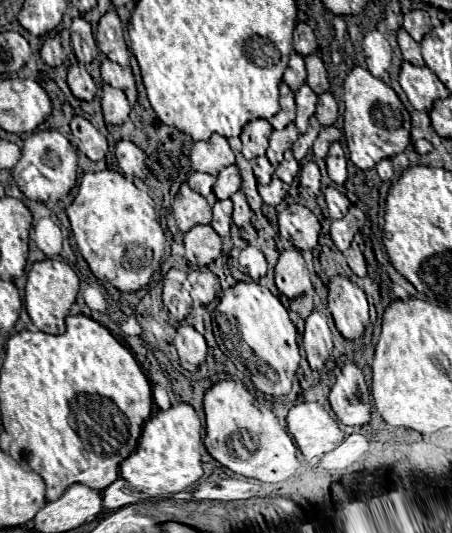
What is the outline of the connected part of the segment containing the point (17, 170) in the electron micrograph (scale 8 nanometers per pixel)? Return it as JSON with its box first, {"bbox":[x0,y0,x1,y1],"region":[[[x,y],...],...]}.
{"bbox":[13,130,77,202],"region":[[[37,130],[25,138],[21,160],[13,168],[13,180],[29,200],[57,202],[69,194],[77,180],[77,152],[57,130]]]}

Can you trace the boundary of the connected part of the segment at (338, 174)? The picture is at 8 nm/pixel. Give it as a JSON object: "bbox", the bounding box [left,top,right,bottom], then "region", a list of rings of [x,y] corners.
{"bbox":[325,142,347,184],"region":[[[339,142],[331,144],[325,162],[327,162],[327,172],[329,172],[331,180],[335,184],[343,184],[347,180],[347,158],[345,158],[345,152]]]}

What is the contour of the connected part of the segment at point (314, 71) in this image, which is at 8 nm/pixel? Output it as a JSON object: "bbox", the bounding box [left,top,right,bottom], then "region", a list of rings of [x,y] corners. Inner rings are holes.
{"bbox":[305,54,329,94],"region":[[[315,54],[305,58],[307,64],[307,84],[313,88],[315,94],[327,92],[329,90],[329,78],[327,78],[327,70],[323,66],[323,60]]]}

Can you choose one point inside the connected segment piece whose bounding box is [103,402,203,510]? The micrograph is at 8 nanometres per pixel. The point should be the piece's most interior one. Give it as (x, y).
(168, 460)

